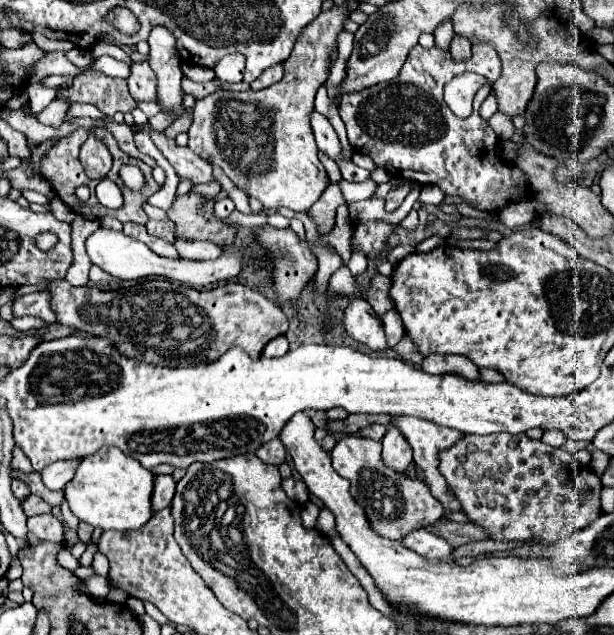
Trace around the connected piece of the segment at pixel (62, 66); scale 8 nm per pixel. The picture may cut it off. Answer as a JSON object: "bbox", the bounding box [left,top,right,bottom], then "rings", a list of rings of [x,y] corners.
{"bbox":[30,52,86,82],"rings":[[[48,52],[36,66],[32,66],[30,70],[30,80],[34,82],[40,82],[42,78],[46,76],[52,76],[52,74],[62,74],[62,76],[76,76],[80,72],[86,72],[86,70],[80,70],[76,68],[64,52]]]}

